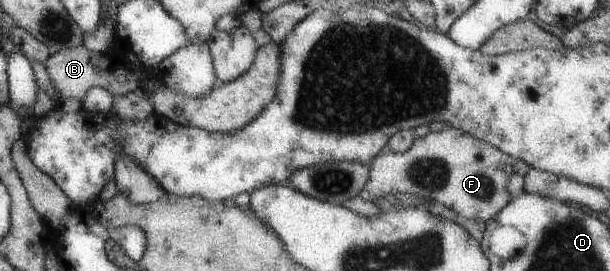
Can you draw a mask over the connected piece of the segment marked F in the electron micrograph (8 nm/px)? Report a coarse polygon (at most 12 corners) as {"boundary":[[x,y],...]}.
{"boundary":[[447,127],[371,161],[357,193],[410,193],[486,222],[513,159]]}

